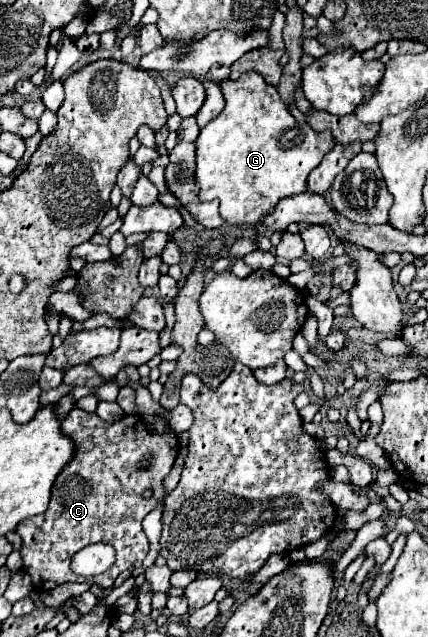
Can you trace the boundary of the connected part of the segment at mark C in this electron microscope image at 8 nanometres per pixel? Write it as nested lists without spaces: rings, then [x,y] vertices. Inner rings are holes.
[[[73,409],[69,411],[69,415],[63,419],[61,429],[65,435],[69,435],[75,441],[77,453],[75,459],[59,473],[59,477],[55,479],[55,485],[51,489],[51,503],[49,509],[37,519],[37,517],[29,517],[23,519],[17,525],[17,533],[23,539],[23,547],[21,547],[21,557],[23,557],[23,569],[25,573],[31,577],[33,587],[37,591],[51,591],[57,585],[63,583],[97,583],[101,587],[111,587],[115,577],[125,571],[125,569],[133,569],[137,561],[143,561],[147,551],[149,551],[149,539],[145,537],[143,529],[141,529],[141,521],[143,517],[153,511],[165,497],[165,487],[163,481],[169,475],[175,457],[179,453],[179,441],[177,435],[173,433],[165,433],[165,435],[157,435],[157,433],[149,433],[149,429],[143,425],[143,419],[137,415],[125,415],[119,421],[107,423],[103,419],[97,417],[97,413],[87,413],[81,409]],[[145,453],[153,453],[153,461],[151,467],[145,471],[139,471],[135,465],[141,461],[141,457]],[[145,489],[153,489],[153,497],[149,501],[145,501],[141,497],[141,493]],[[91,543],[107,543],[115,549],[117,557],[115,557],[115,565],[111,565],[109,571],[105,571],[103,575],[95,575],[95,577],[83,577],[83,575],[75,575],[69,567],[71,557],[81,549],[87,547]]]

